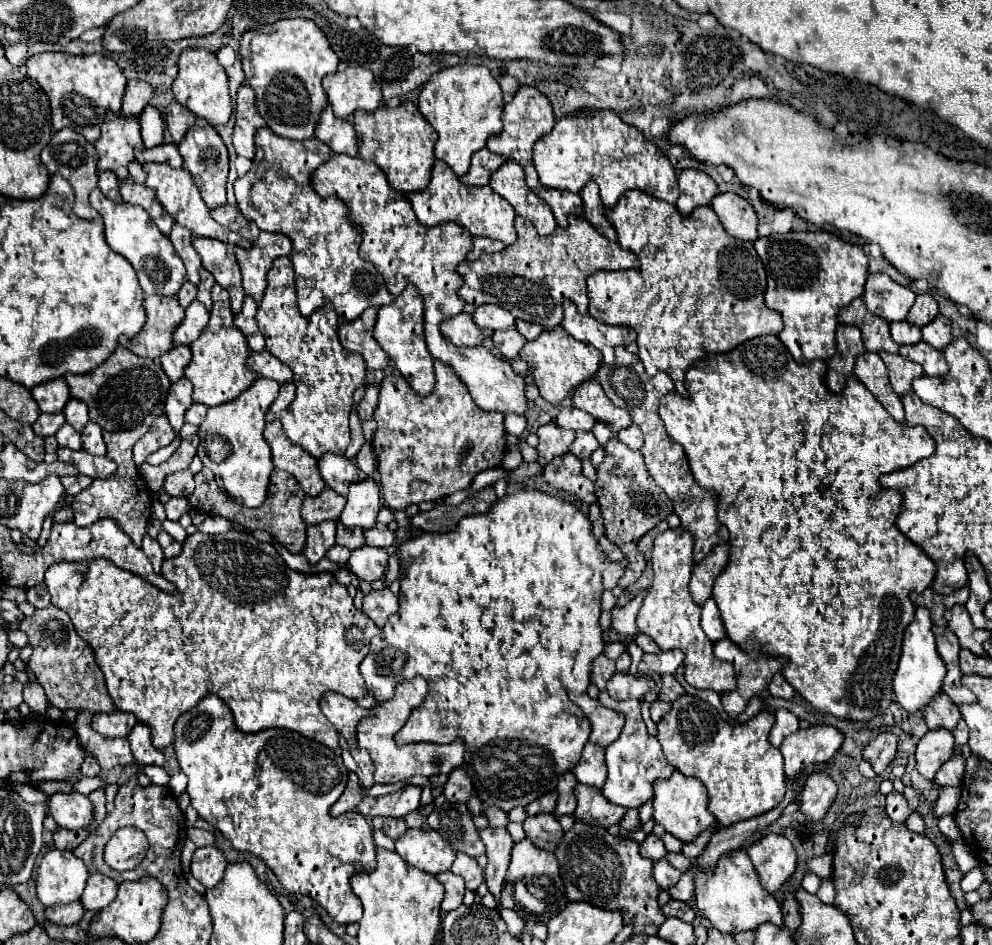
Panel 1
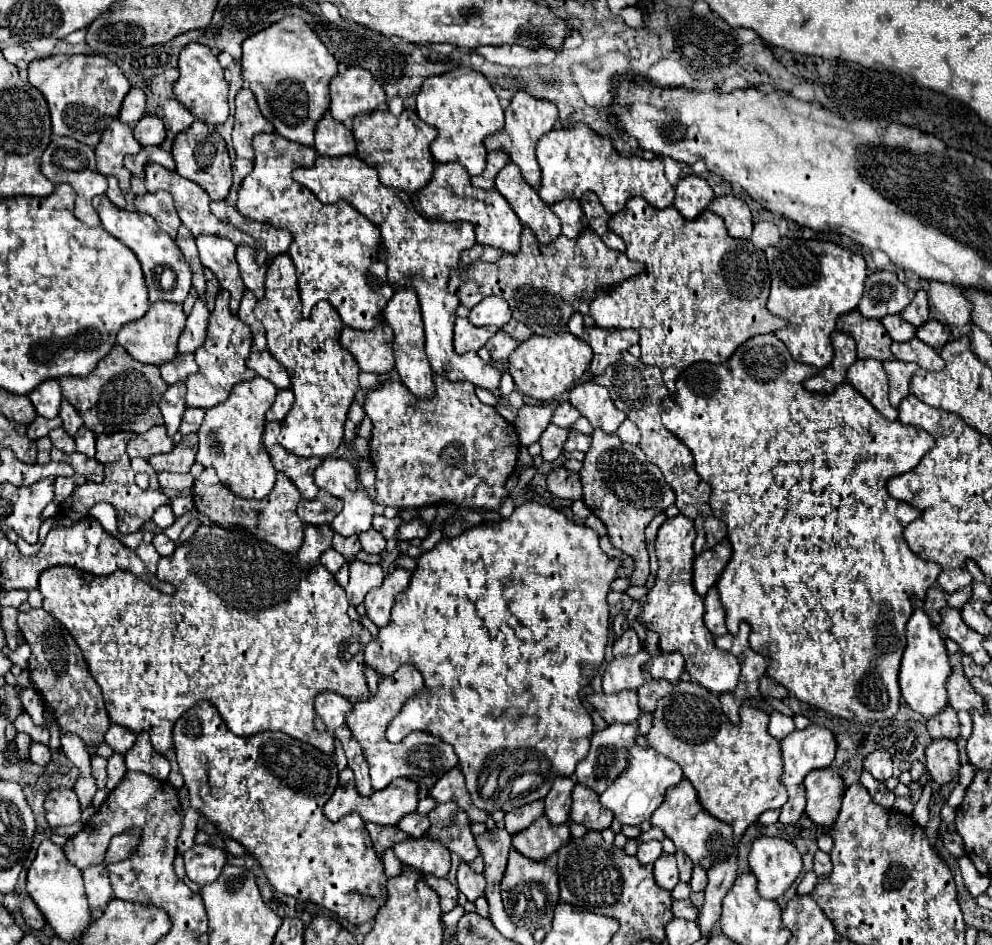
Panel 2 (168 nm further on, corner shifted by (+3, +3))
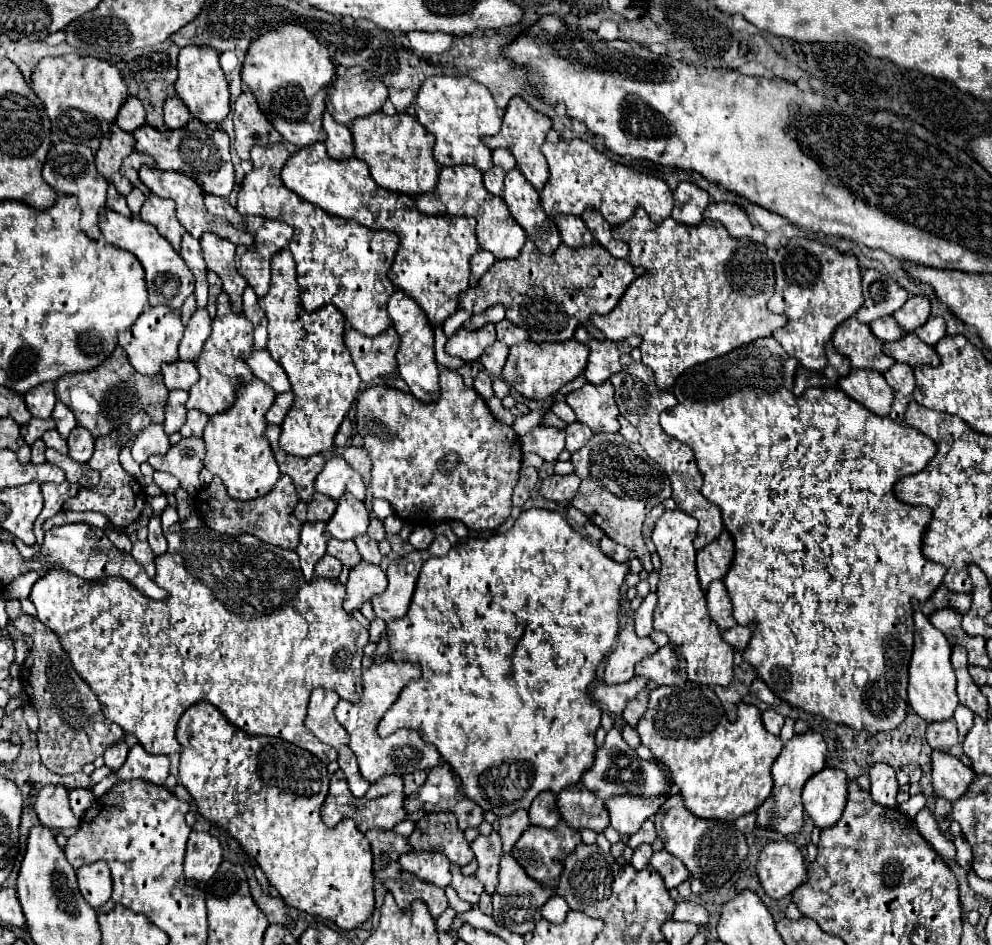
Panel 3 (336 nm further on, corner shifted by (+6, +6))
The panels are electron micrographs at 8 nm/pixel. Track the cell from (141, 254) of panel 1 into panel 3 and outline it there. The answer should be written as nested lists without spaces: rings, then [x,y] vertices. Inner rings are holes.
[[[103,208],[99,212],[99,228],[103,238],[123,250],[133,252],[141,266],[145,268],[145,278],[147,278],[147,290],[149,290],[149,304],[151,306],[159,306],[165,304],[169,308],[181,308],[185,298],[189,294],[193,294],[195,288],[195,280],[191,270],[187,268],[187,264],[183,262],[183,258],[173,250],[173,246],[157,232],[155,226],[143,222],[141,218],[127,218],[121,216],[117,212],[113,212],[111,208]]]

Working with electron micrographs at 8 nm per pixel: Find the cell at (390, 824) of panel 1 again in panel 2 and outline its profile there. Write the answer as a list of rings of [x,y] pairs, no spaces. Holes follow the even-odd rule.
[[[366,823],[366,831],[370,835],[370,841],[372,841],[378,857],[382,857],[382,853],[386,849],[390,849],[392,845],[396,845],[398,841],[408,839],[408,835],[404,831],[400,831],[398,827],[382,827],[382,825],[374,825],[374,823]]]

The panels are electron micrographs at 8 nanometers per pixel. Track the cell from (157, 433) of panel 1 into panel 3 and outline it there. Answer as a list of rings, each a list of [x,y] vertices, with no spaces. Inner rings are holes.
[[[151,424],[135,438],[131,446],[131,454],[141,464],[147,462],[147,458],[153,454],[165,454],[169,448],[171,444],[169,444],[169,436],[163,432],[163,424]]]

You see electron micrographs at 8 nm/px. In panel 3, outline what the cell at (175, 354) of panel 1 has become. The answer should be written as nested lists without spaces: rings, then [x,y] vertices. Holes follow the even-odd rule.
[[[175,360],[171,364],[163,364],[161,374],[167,390],[177,390],[177,388],[189,390],[199,380],[199,372],[195,364],[187,360]]]

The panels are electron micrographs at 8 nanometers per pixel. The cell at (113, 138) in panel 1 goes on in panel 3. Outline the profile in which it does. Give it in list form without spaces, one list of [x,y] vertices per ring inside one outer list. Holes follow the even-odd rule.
[[[111,124],[111,132],[101,140],[99,150],[95,152],[95,162],[97,162],[99,174],[105,180],[113,182],[117,192],[123,196],[127,196],[133,186],[125,176],[121,176],[119,166],[121,166],[121,160],[133,152],[133,148],[135,148],[133,134],[121,130],[117,124]]]

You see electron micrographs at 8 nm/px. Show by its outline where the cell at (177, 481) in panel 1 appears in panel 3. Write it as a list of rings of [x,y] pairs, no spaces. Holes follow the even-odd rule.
[[[155,472],[153,480],[165,494],[173,494],[179,488],[179,480],[173,474],[167,474],[167,472]]]

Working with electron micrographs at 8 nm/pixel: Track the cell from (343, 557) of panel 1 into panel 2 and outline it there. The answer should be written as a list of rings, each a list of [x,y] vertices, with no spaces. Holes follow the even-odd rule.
[[[328,549],[326,553],[322,553],[322,557],[320,557],[320,563],[330,571],[330,573],[336,573],[344,563],[346,563],[346,559],[338,553],[338,551],[334,551],[334,549]]]

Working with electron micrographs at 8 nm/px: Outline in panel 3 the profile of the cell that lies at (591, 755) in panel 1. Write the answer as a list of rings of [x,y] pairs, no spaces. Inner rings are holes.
[[[615,726],[607,732],[603,746],[597,748],[593,766],[589,770],[585,770],[585,774],[581,776],[581,784],[587,790],[591,790],[595,796],[599,796],[601,800],[607,800],[607,798],[611,798],[615,794],[623,794],[623,792],[653,796],[653,794],[661,794],[665,790],[663,772],[653,762],[641,760],[637,756],[637,752],[621,738],[621,732]]]

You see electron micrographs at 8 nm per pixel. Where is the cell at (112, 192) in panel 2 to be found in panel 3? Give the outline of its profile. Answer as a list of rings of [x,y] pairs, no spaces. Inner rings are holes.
[[[109,186],[109,194],[107,194],[107,206],[123,216],[131,216],[129,208],[127,208],[127,202],[125,202],[125,196],[119,196],[115,186]]]

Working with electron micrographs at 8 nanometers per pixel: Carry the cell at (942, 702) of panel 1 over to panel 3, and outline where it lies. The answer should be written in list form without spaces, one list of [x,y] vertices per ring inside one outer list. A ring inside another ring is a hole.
[[[941,720],[941,722],[931,722],[927,726],[927,742],[933,750],[949,750],[959,742],[957,736],[957,726],[955,720]]]

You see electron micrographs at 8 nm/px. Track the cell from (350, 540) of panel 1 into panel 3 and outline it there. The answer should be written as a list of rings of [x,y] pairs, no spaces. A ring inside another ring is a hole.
[[[331,538],[327,542],[327,554],[335,556],[337,560],[341,560],[343,566],[347,568],[353,568],[355,564],[361,562],[361,554],[357,552],[357,546],[353,540],[337,540],[337,538]]]

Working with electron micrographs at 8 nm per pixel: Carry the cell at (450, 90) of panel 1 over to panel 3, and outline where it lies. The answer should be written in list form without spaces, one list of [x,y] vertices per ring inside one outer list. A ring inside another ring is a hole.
[[[431,76],[419,88],[415,98],[415,116],[431,134],[435,134],[437,142],[433,156],[441,166],[471,164],[481,172],[491,170],[491,150],[481,142],[481,138],[501,130],[501,114],[491,92],[483,84],[467,76]]]

